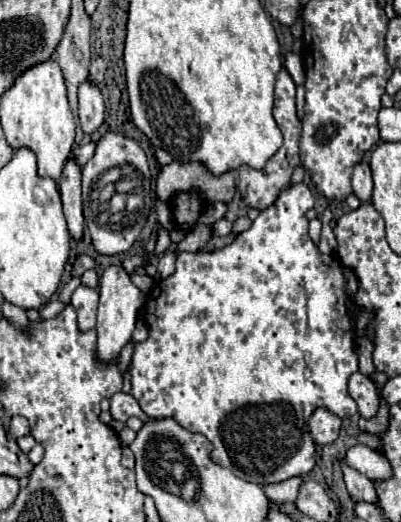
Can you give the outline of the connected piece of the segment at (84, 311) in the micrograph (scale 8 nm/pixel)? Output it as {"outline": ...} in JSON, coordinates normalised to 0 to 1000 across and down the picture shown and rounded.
{"outline":[[[195,548],[175,579],[195,602],[200,636],[219,636],[239,625],[239,590],[244,590],[244,556],[219,548]]]}

